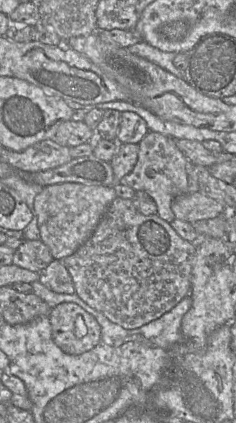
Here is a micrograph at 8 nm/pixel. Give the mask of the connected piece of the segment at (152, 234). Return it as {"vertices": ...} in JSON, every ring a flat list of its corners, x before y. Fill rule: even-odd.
{"vertices":[[116,197,90,238,75,253,60,261,70,273,75,293,82,301,123,328,136,329,158,319,189,296,195,252,195,243,182,239,157,214,145,216,135,208,132,200]]}

